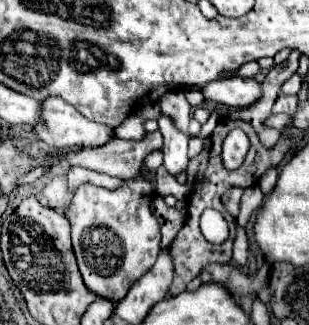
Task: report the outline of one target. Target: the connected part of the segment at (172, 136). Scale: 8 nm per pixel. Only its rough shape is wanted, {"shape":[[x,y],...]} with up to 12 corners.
{"shape":[[165,114],[159,132],[165,138],[165,168],[171,174],[187,170],[189,136]]}

